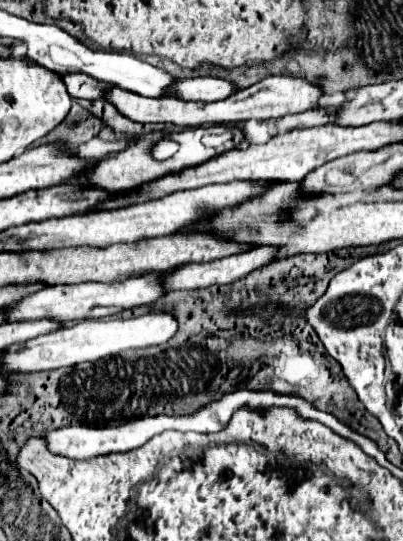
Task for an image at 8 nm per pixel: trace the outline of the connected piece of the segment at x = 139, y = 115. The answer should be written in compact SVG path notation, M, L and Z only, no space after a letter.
M269 76L245 90L235 92L233 96L203 104L203 102L183 102L177 98L145 98L137 96L135 92L125 92L123 88L113 86L109 90L109 102L127 118L133 122L171 122L177 126L203 126L203 124L231 124L231 122L243 122L243 120L269 120L269 118L281 118L287 114L297 114L315 108L317 100L321 96L321 90L313 86L311 82L303 78L293 76Z

